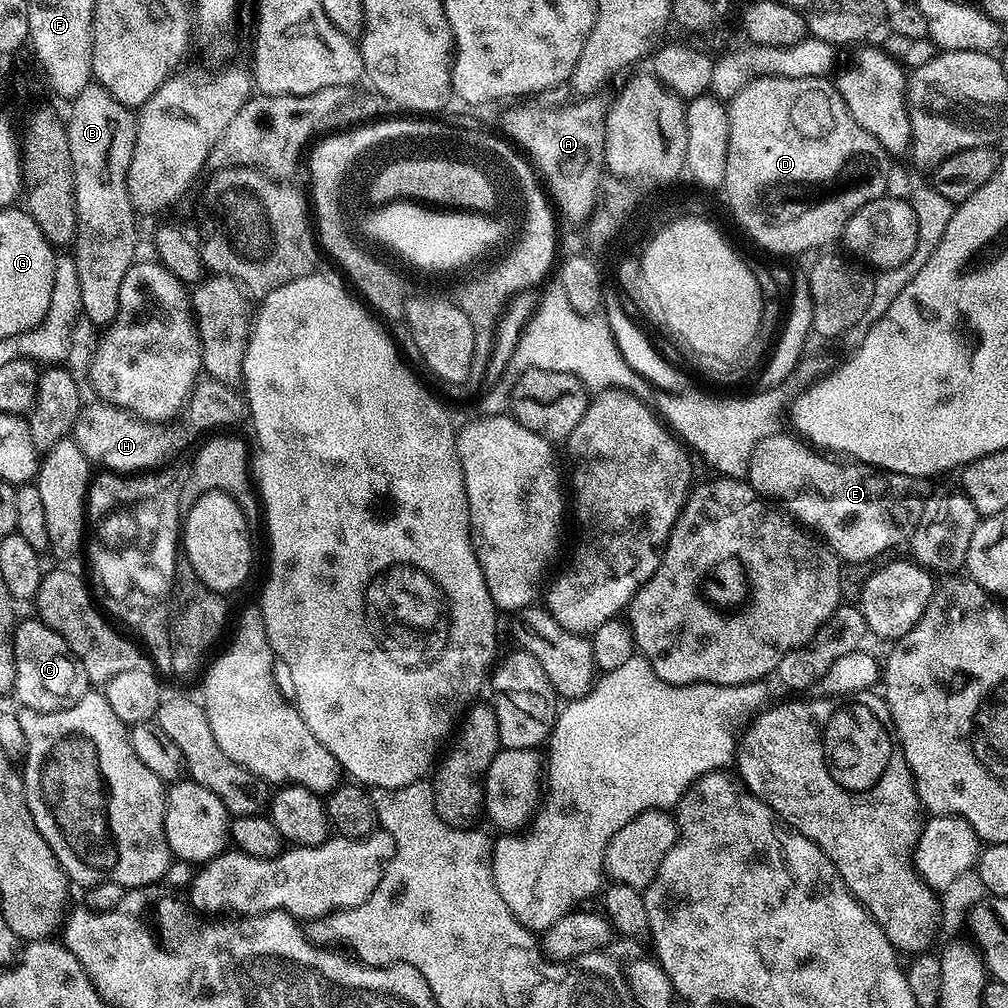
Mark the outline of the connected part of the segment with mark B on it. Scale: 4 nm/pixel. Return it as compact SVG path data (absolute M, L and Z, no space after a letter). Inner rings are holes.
M95 82L86 85L77 96L71 97L72 109L66 112L66 127L70 142L70 162L74 170L74 202L76 203L76 234L74 259L78 270L78 286L82 290L80 310L83 319L92 324L106 326L115 320L120 309L118 290L126 270L137 259L136 228L132 225L134 213L128 198L128 171L134 154L136 117L118 98L114 98L103 86Z

